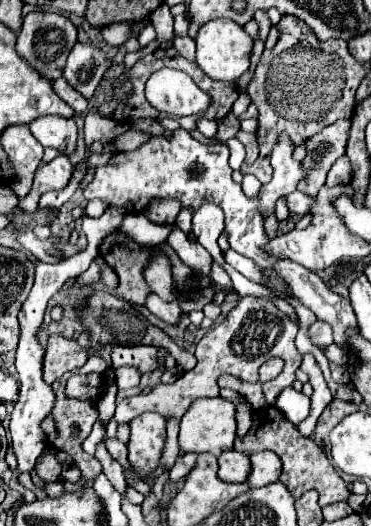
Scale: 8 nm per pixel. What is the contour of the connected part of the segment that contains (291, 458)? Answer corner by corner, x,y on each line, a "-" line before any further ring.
278,408
252,410
252,426
242,440
236,438
234,450
244,452
248,456
254,452
272,450
282,460
280,482
288,488
288,492
294,498
300,498
308,490
316,490
320,496
320,500
318,500
320,506
328,506
328,504
334,504
340,500
348,500
348,496
350,496
348,484
338,476
338,472
334,470
328,456
318,448
318,444
300,436
300,432
294,428
294,424
288,422
286,416

